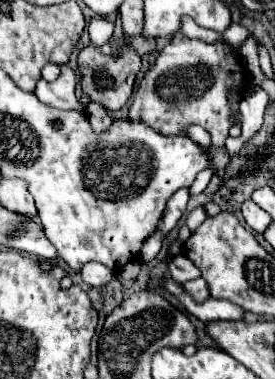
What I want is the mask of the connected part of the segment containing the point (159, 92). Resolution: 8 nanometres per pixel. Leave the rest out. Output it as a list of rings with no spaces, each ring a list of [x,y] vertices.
[[[175,33],[159,53],[155,65],[141,79],[133,105],[129,107],[129,117],[149,123],[163,135],[183,135],[185,125],[197,123],[211,133],[211,145],[223,147],[231,127],[229,115],[233,113],[227,105],[227,89],[231,87],[241,93],[243,85],[249,85],[245,67],[225,51],[221,41],[205,43]]]

